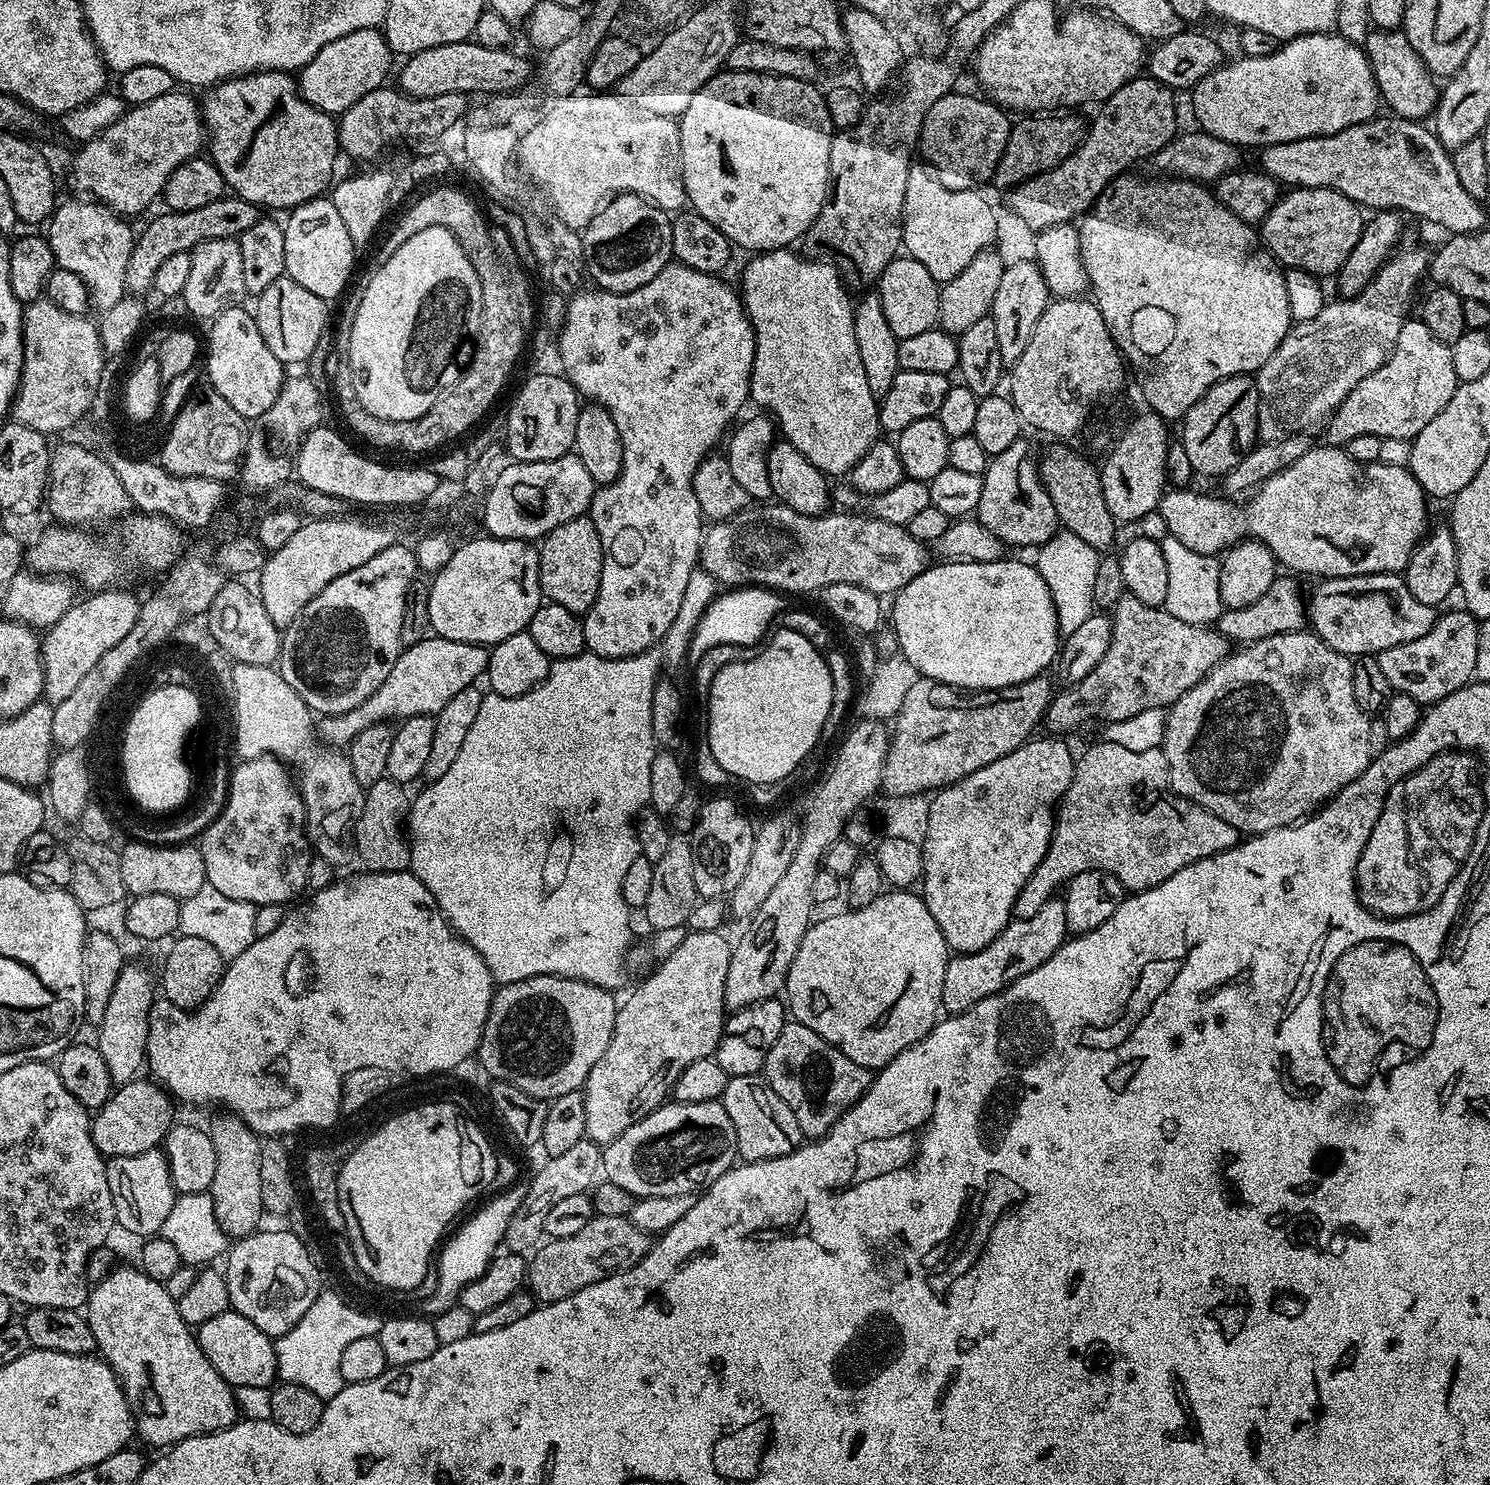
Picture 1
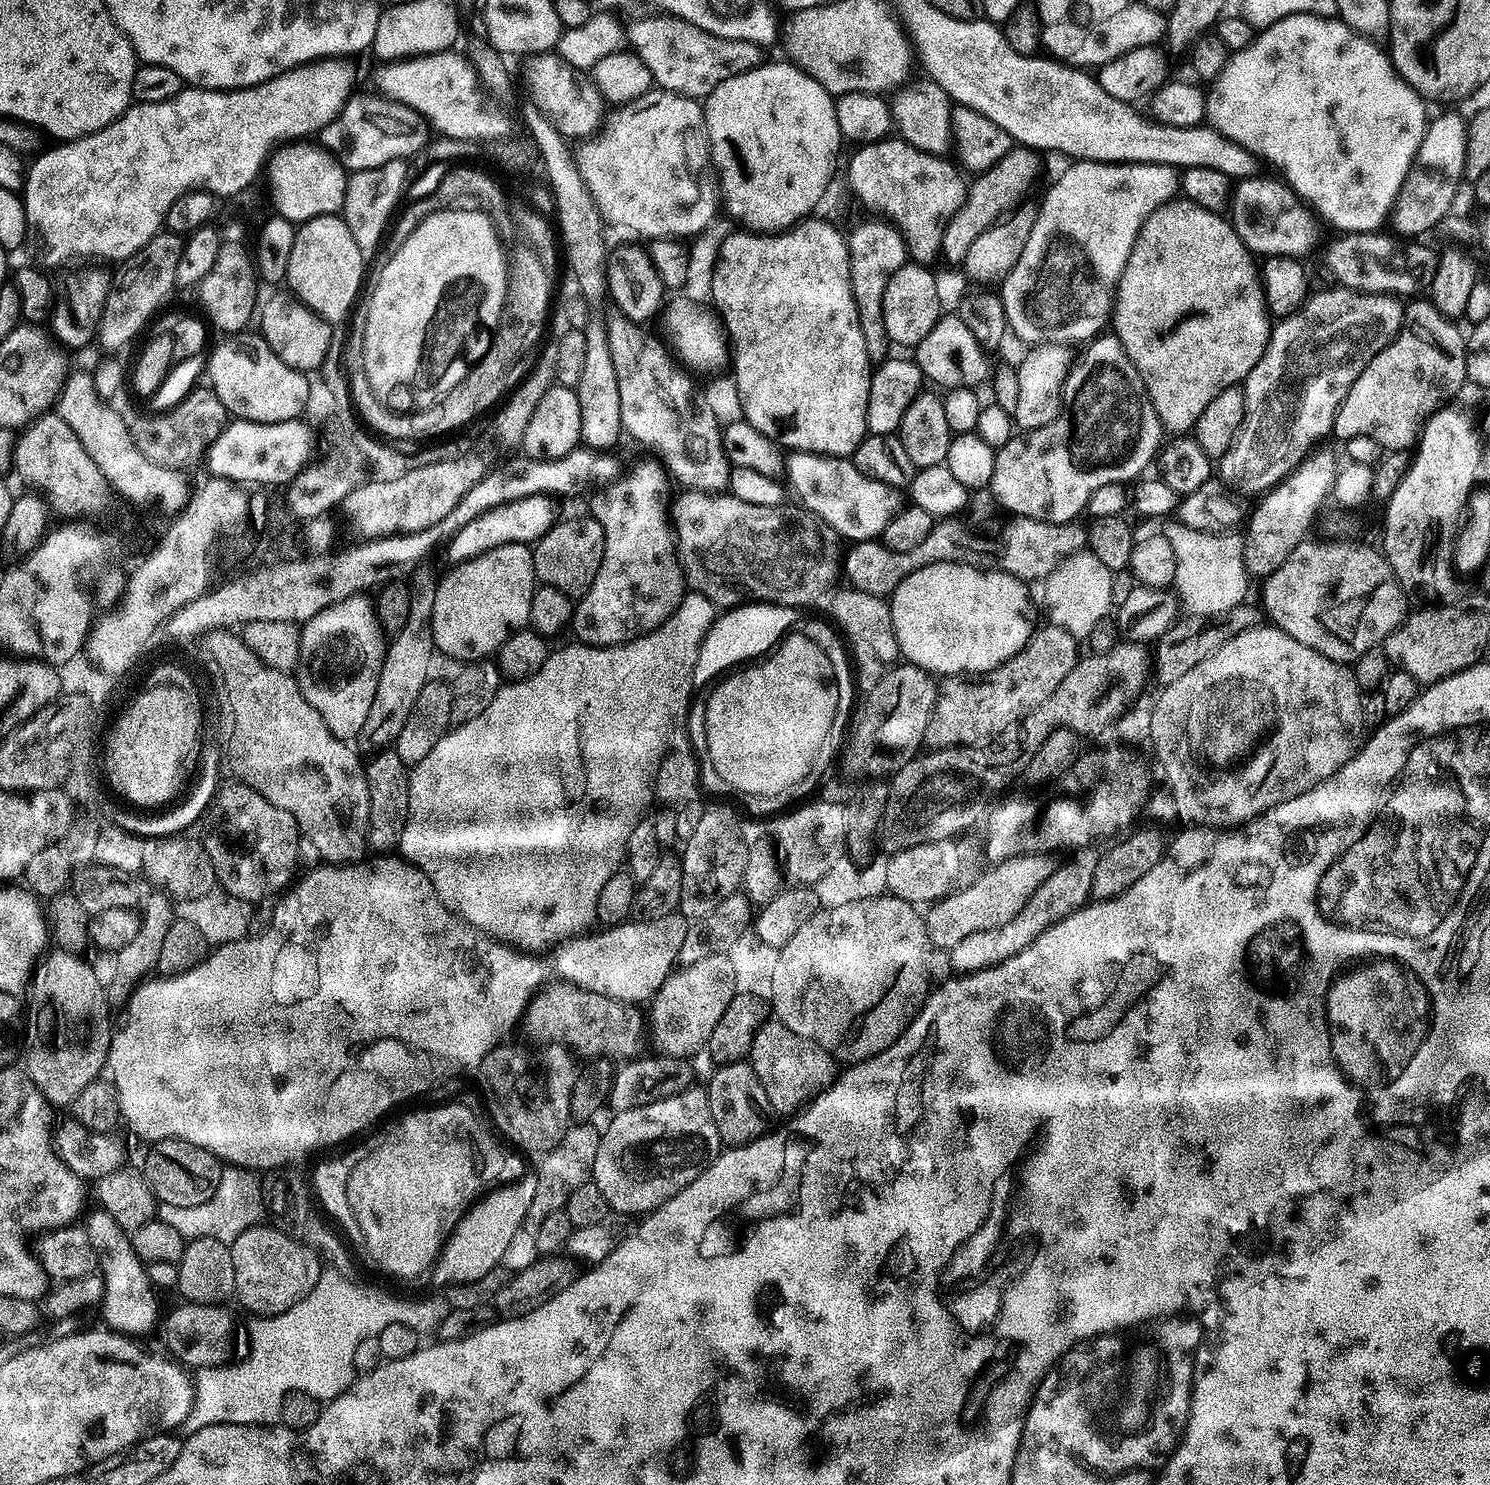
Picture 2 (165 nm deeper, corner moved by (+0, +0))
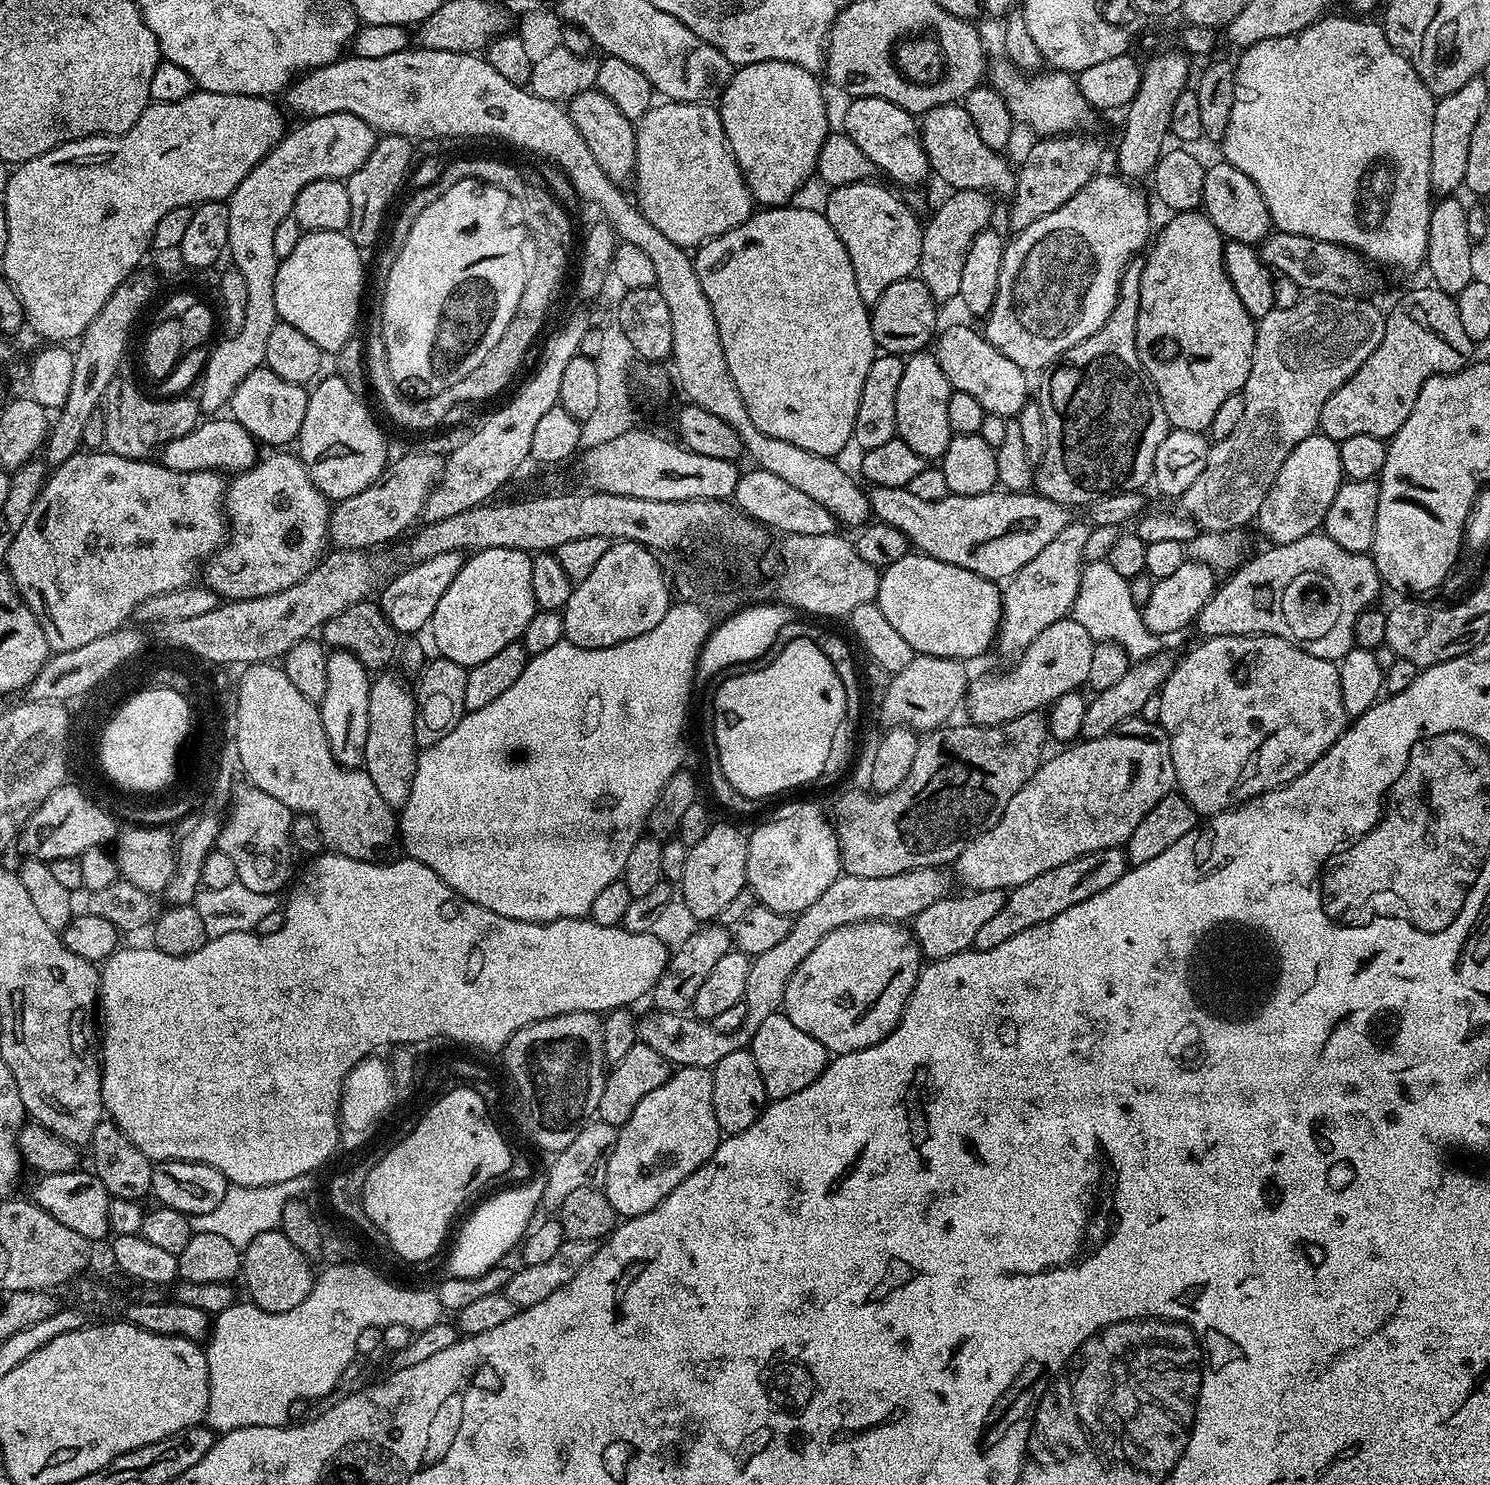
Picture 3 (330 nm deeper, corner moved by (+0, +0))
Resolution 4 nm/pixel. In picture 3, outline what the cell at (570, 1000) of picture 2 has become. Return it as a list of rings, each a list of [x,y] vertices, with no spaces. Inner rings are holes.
[[[915,868],[902,874],[890,874],[886,878],[858,878],[857,876],[841,874],[837,880],[830,882],[830,886],[826,886],[826,890],[822,890],[822,898],[818,898],[818,902],[814,902],[814,906],[806,906],[806,910],[792,920],[792,929],[786,934],[786,938],[782,938],[782,942],[778,942],[771,950],[766,950],[766,954],[758,954],[751,961],[750,974],[746,974],[746,990],[744,991],[746,1018],[738,1030],[720,1032],[712,1027],[711,1023],[705,1022],[692,1014],[652,1010],[649,1016],[641,1015],[639,1017],[639,1043],[649,1044],[651,1048],[658,1050],[658,1054],[666,1057],[668,1063],[673,1066],[706,1068],[709,1070],[715,1068],[718,1062],[722,1062],[722,1058],[734,1054],[734,1050],[747,1049],[751,1045],[752,1035],[756,1033],[758,1026],[762,1026],[762,1022],[766,1022],[766,1018],[770,1018],[770,1014],[783,1009],[786,986],[790,982],[794,970],[798,970],[802,958],[806,958],[806,954],[810,954],[810,950],[814,950],[814,946],[818,946],[818,942],[822,942],[822,938],[826,938],[826,934],[830,934],[842,926],[850,926],[863,920],[911,921],[919,912],[926,910],[926,906],[934,906],[934,902],[943,900],[949,895],[948,876],[944,872],[947,871],[940,868]]]

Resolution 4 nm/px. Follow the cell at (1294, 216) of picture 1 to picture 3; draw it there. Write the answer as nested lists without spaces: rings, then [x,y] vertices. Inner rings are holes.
[[[1227,162],[1219,163],[1209,163],[1204,173],[1203,211],[1214,222],[1221,236],[1243,244],[1259,245],[1270,235],[1270,217],[1264,196],[1255,182],[1242,174],[1242,170]]]

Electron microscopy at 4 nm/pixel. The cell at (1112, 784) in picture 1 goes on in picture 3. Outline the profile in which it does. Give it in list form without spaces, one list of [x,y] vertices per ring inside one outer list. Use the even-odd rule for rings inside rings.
[[[975,890],[969,891],[968,896],[949,895],[943,900],[934,902],[934,906],[926,906],[911,921],[910,931],[916,937],[916,944],[920,948],[920,955],[925,961],[950,958],[959,952],[966,952],[972,948],[974,937],[978,935],[978,929],[998,914],[1004,905],[1005,893],[1001,890]]]

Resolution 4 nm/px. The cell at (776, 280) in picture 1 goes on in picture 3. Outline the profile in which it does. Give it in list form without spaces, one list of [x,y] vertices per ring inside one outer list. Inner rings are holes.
[[[768,206],[763,210],[753,211],[746,223],[715,236],[707,244],[699,245],[694,263],[698,282],[702,282],[702,290],[710,302],[710,310],[714,310],[714,322],[718,322],[718,338],[722,338],[726,366],[734,378],[734,386],[738,386],[738,394],[742,394],[742,402],[754,426],[758,426],[758,430],[770,438],[802,446],[802,450],[810,450],[819,456],[836,458],[847,444],[853,443],[854,418],[858,414],[862,386],[866,386],[866,374],[876,360],[878,349],[872,333],[870,308],[862,302],[862,294],[858,294],[858,286],[854,282],[854,266],[850,262],[850,254],[846,254],[846,246],[842,246],[842,238],[834,234],[834,226],[830,226],[823,211],[792,207]]]

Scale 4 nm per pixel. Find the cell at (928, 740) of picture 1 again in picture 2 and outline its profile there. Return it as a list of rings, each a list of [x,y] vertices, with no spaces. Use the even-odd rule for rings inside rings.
[[[1049,623],[1044,629],[1033,631],[1028,645],[1018,654],[1014,654],[998,669],[1000,681],[997,684],[967,684],[964,678],[944,678],[939,681],[939,695],[932,707],[932,717],[926,726],[924,741],[929,749],[955,748],[957,746],[979,746],[987,741],[995,740],[1009,728],[1015,728],[1034,706],[1046,702],[1054,689],[1062,683],[1062,678],[1074,670],[1078,659],[1078,642],[1069,632]]]

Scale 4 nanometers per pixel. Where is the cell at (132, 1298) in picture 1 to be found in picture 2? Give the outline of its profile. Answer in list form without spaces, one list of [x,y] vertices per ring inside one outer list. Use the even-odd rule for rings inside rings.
[[[103,1210],[96,1213],[86,1221],[90,1246],[94,1246],[98,1261],[99,1275],[104,1277],[104,1320],[109,1329],[131,1338],[141,1338],[152,1327],[157,1327],[161,1319],[160,1300],[157,1289],[153,1288],[148,1269],[144,1261],[134,1254],[131,1235],[110,1218],[110,1214]]]

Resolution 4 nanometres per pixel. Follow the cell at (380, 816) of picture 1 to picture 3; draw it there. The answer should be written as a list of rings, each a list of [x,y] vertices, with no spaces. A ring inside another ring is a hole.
[[[380,674],[380,676],[371,681],[372,689],[370,690],[370,726],[366,734],[366,754],[364,755],[364,763],[362,765],[363,771],[368,773],[370,782],[374,782],[374,787],[377,788],[378,794],[382,794],[382,802],[386,802],[394,810],[399,810],[404,807],[404,804],[410,798],[410,786],[414,786],[414,770],[416,769],[416,758],[418,749],[416,747],[416,735],[414,734],[414,718],[416,717],[416,697],[413,689],[408,688],[396,676],[384,676],[388,674]]]

